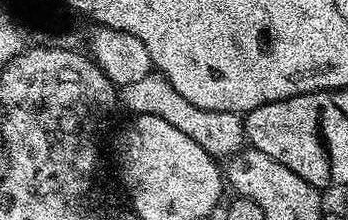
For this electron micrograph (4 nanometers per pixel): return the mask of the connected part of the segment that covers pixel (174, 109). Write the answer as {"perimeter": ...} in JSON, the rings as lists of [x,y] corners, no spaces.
{"perimeter":[[[152,72],[143,79],[136,80],[135,83],[122,86],[118,94],[126,94],[121,105],[125,109],[130,109],[131,115],[147,114],[168,120],[168,124],[192,136],[192,140],[196,140],[200,148],[204,148],[215,156],[232,155],[237,150],[243,149],[246,142],[246,127],[239,115],[232,112],[212,112],[204,108],[196,108],[190,101],[184,100],[184,96],[180,96],[180,92],[172,88],[172,84],[168,84],[166,77],[157,72]]]}

